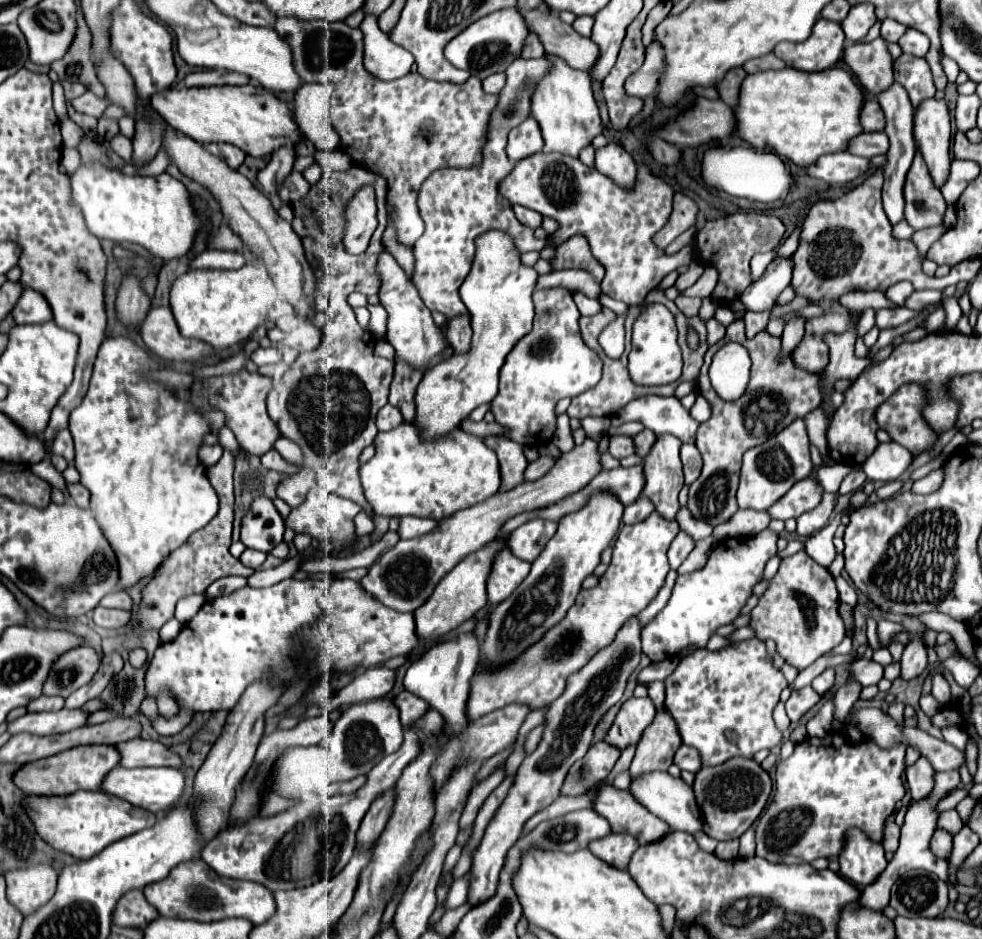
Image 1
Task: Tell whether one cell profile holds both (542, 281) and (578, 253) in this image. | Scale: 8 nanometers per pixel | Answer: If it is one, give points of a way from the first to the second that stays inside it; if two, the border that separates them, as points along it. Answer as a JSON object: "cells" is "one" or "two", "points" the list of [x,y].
{"cells":"two","points":[[554,271],[566,269],[577,269],[587,271],[589,272],[589,274],[592,274],[592,277],[594,278],[595,282],[600,283]]}

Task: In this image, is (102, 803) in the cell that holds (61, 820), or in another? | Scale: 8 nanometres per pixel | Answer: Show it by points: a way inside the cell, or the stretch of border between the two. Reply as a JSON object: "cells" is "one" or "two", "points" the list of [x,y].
{"cells":"one","points":[[84,820]]}

